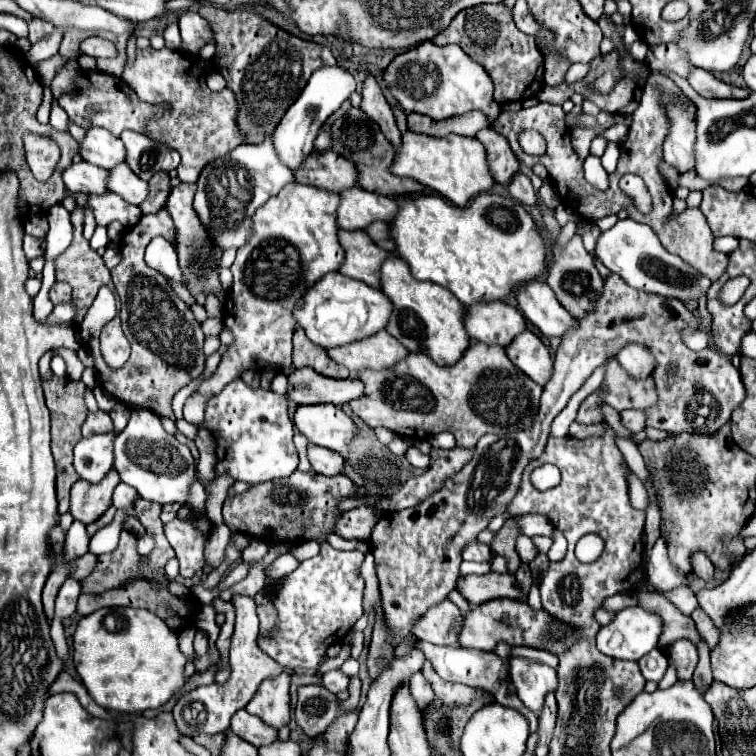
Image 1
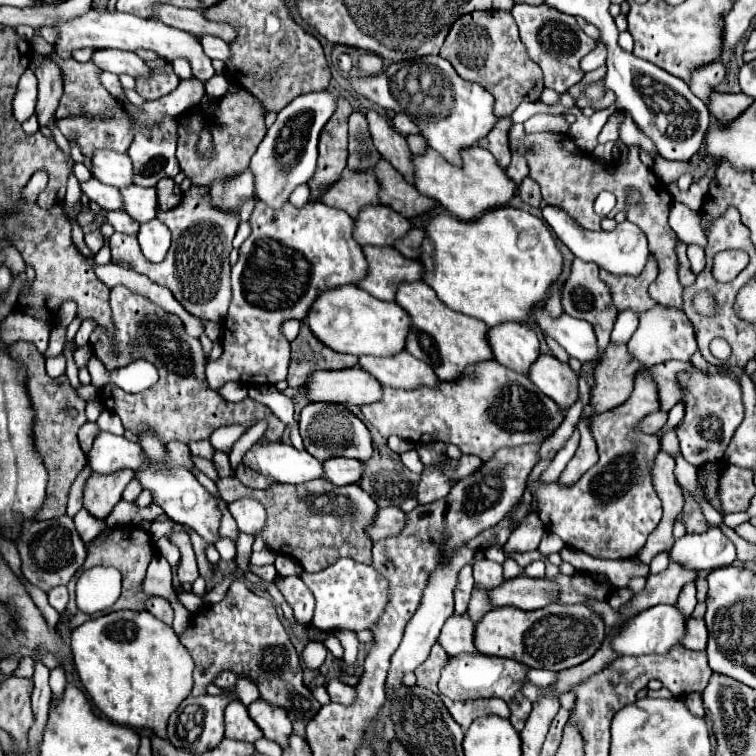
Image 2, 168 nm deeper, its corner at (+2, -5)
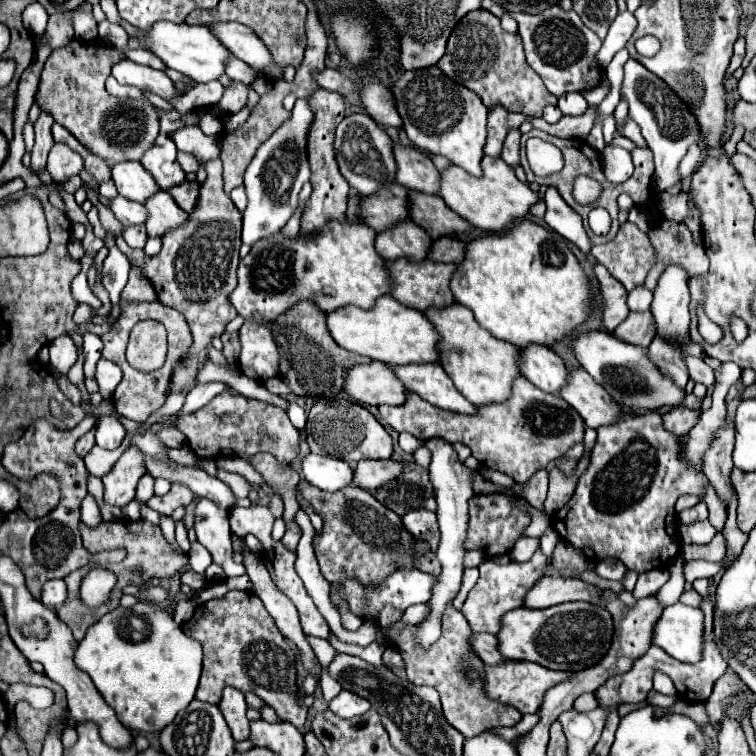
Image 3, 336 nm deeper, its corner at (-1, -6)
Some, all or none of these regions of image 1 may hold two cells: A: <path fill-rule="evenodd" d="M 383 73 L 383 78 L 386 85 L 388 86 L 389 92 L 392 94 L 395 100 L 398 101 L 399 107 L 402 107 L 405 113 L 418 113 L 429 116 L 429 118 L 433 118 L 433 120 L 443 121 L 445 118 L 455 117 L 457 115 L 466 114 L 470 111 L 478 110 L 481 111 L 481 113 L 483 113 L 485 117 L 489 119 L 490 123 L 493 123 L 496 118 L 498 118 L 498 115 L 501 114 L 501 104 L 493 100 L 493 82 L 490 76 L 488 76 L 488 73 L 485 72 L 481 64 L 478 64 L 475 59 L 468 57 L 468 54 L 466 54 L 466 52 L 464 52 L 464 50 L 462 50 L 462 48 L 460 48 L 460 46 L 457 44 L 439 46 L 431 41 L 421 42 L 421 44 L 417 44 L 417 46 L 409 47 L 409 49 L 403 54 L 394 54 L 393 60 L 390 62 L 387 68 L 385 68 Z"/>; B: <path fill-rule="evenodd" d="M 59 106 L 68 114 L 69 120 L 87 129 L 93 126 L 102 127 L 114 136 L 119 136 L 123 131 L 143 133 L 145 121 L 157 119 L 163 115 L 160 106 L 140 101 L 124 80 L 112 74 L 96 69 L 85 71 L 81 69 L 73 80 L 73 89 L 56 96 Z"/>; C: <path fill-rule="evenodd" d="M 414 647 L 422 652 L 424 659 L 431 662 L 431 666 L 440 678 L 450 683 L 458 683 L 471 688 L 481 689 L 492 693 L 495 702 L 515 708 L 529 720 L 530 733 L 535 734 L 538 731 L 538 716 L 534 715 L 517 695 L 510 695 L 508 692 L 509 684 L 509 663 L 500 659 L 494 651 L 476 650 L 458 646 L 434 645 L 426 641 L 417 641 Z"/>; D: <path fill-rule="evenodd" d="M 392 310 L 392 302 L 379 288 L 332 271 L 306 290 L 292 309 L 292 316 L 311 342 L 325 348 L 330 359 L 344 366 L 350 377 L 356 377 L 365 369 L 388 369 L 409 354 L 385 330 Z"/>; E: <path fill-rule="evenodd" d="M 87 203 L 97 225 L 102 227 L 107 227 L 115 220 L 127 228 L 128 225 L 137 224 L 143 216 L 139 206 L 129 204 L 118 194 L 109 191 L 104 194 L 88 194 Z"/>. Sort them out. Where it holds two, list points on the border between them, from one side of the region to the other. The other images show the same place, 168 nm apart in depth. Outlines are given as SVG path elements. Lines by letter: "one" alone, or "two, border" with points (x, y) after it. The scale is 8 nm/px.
A: one
B: one
C: one
D: two, border (384, 329), (379, 329), (370, 336), (350, 341), (347, 344), (326, 349)
E: one

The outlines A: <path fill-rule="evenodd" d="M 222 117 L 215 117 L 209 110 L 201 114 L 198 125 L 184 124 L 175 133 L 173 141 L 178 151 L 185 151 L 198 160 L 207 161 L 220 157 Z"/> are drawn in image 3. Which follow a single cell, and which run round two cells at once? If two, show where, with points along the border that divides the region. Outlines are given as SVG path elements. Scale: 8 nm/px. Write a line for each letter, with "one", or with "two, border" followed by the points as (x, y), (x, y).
A: two, border (198, 125), (206, 135), (218, 134), (220, 136)

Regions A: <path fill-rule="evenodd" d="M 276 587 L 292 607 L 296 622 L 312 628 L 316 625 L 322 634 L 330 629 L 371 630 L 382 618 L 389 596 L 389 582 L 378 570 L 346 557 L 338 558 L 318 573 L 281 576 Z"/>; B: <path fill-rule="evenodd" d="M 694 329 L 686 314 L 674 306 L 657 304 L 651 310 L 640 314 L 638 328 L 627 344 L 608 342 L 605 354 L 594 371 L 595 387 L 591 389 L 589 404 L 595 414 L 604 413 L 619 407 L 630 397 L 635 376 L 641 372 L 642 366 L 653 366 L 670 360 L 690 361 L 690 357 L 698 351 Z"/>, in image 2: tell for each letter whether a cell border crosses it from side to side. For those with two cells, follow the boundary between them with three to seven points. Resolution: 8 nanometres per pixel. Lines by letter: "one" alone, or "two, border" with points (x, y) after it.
A: two, border (301, 576), (301, 580), (314, 598), (314, 609), (310, 626)
B: two, border (627, 344), (628, 351), (643, 365)

